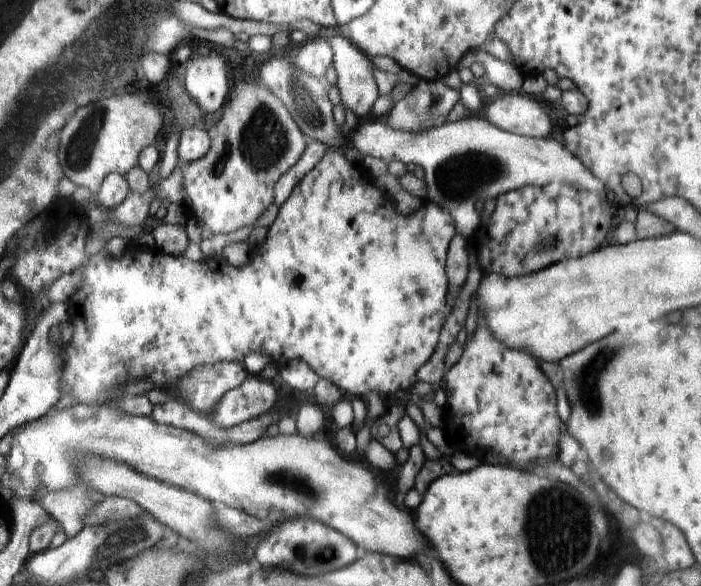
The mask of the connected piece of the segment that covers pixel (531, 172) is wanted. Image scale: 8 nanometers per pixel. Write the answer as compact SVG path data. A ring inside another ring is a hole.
M467 114L466 118L459 121L448 121L444 123L442 126L431 128L430 130L424 132L413 133L410 131L401 131L390 128L383 118L376 120L375 122L368 122L357 126L354 130L351 131L348 136L348 142L351 144L351 147L355 149L359 154L359 160L365 156L372 156L372 158L382 158L384 162L389 163L392 160L399 160L400 162L406 163L409 166L419 164L422 166L422 170L425 172L425 183L427 188L427 200L435 202L438 206L445 208L450 214L452 218L454 218L455 227L457 233L464 234L464 236L468 236L468 234L472 234L472 232L476 232L474 228L476 226L481 226L481 221L479 219L478 214L476 213L476 201L478 199L486 198L486 196L490 196L490 198L496 199L496 196L500 196L500 194L506 194L506 192L512 192L522 188L523 186L534 184L534 186L544 187L546 184L544 182L548 182L548 185L554 184L557 186L558 184L562 184L564 186L564 182L566 182L566 186L564 188L568 188L574 194L588 194L588 190L594 190L596 194L596 202L604 202L603 198L606 197L604 184L602 182L598 182L598 180L592 180L589 182L592 176L588 175L589 170L580 162L578 159L579 156L570 154L568 149L564 144L558 143L555 139L549 139L546 137L545 139L535 139L534 137L527 137L522 135L517 135L501 128L498 128L496 125L493 125L487 118L474 118L472 114Z

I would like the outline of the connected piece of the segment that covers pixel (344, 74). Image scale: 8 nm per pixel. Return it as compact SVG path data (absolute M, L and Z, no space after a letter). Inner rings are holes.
M343 31L329 38L329 43L333 48L332 65L337 72L341 102L357 117L372 113L372 106L379 97L373 75L374 62L346 40Z

